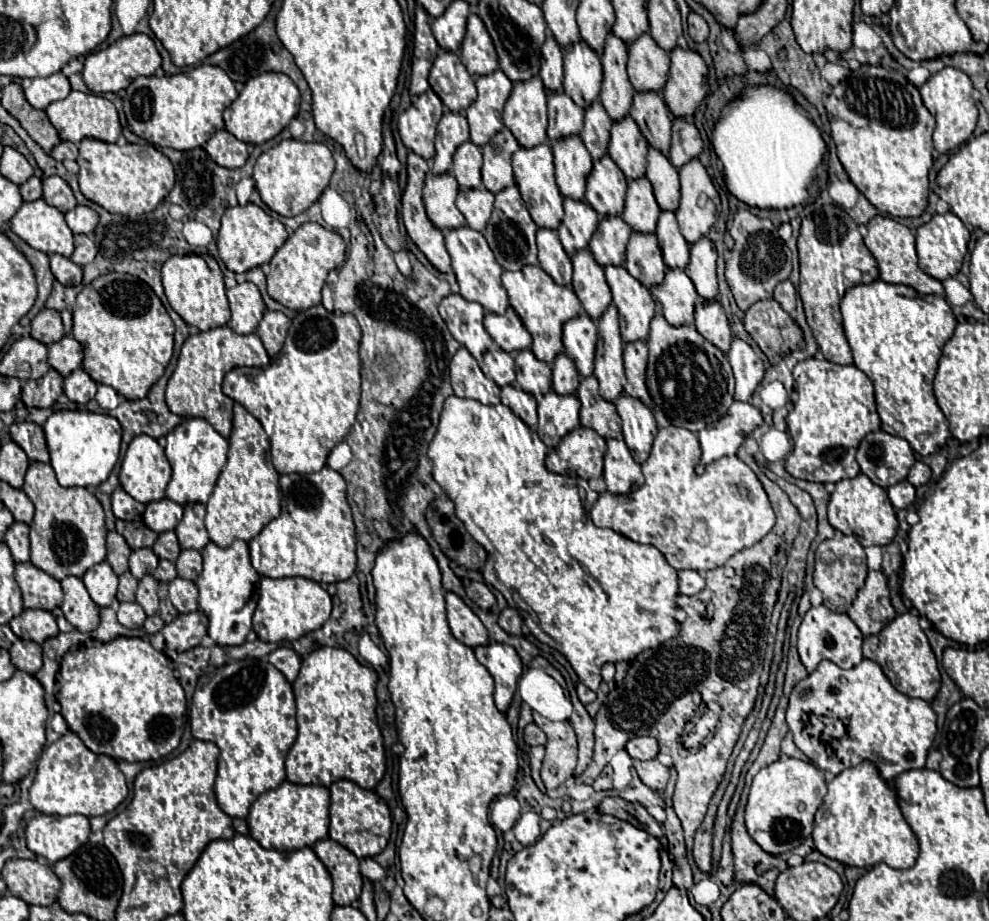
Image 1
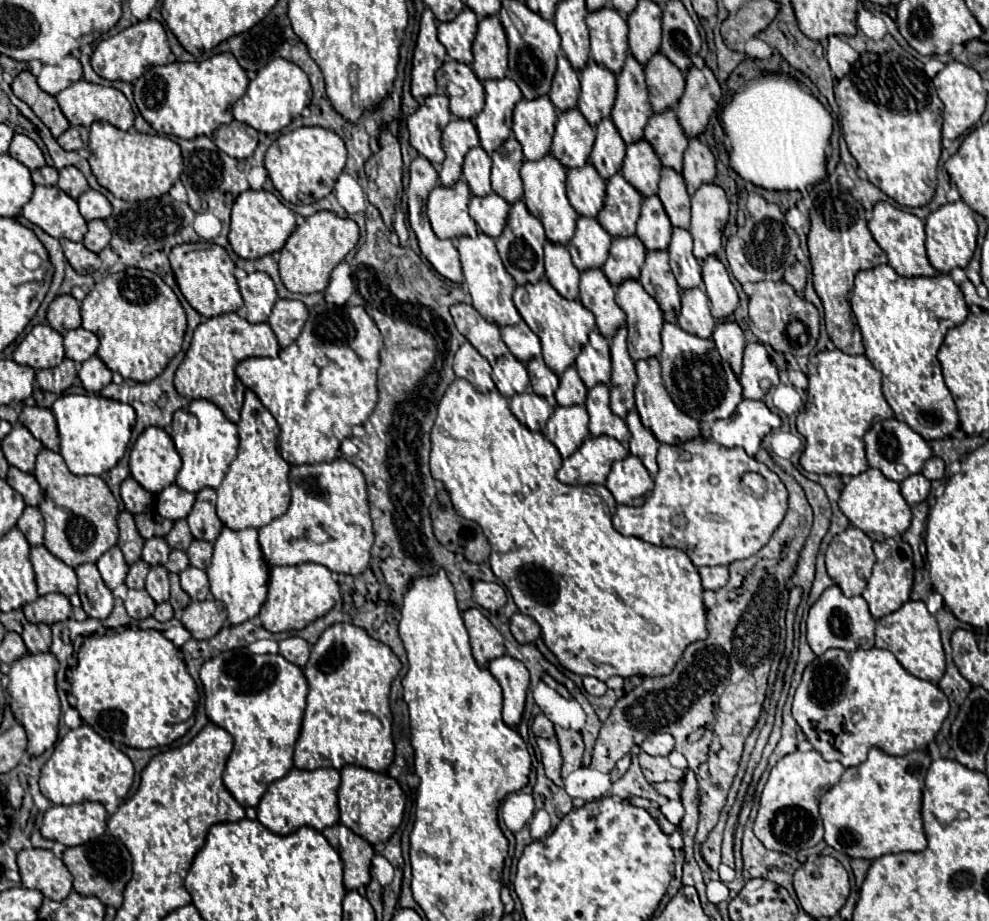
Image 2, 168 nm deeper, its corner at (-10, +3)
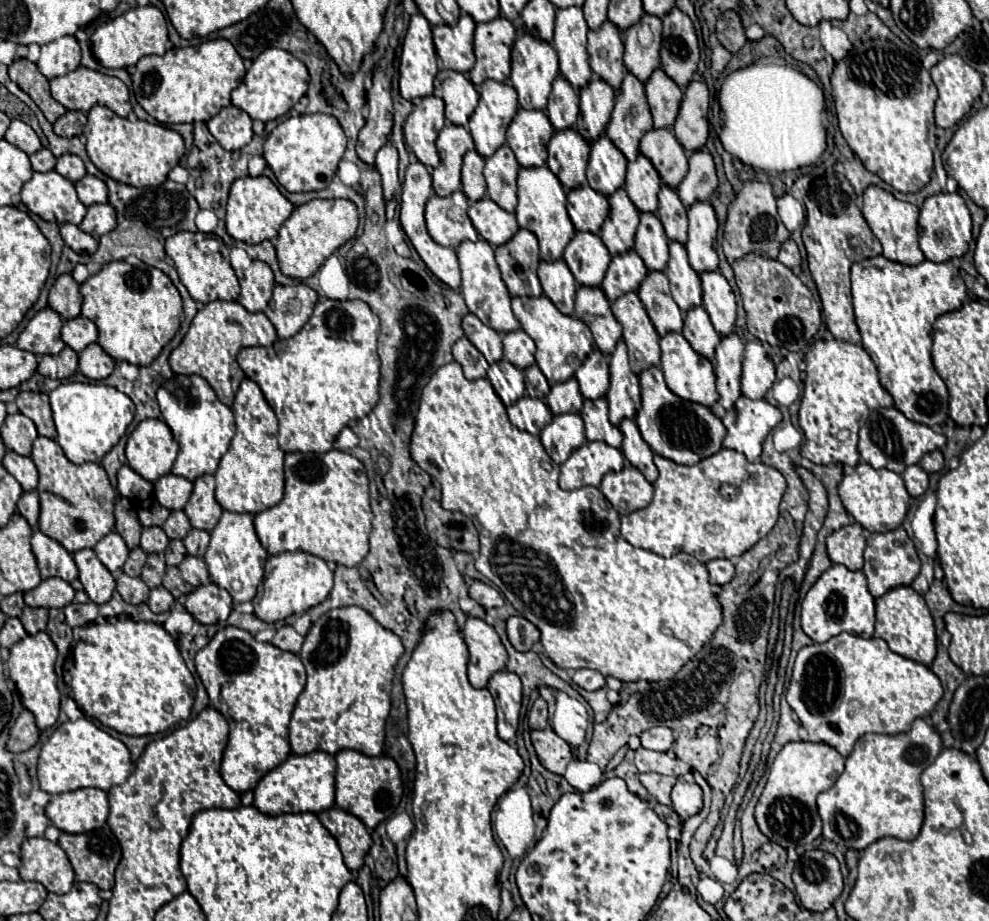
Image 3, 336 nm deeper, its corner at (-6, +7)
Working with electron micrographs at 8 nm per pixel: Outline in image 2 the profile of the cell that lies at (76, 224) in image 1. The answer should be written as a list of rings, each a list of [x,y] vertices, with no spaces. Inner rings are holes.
[[[88,190],[78,198],[78,206],[80,206],[80,214],[84,216],[86,222],[90,220],[106,220],[112,214],[112,206],[106,200],[104,194]]]

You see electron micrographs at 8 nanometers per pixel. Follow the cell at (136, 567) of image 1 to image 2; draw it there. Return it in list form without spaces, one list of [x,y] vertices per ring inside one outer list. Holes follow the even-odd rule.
[[[150,538],[150,540],[146,540],[146,544],[144,544],[142,560],[144,560],[146,564],[150,564],[150,566],[166,564],[168,554],[170,554],[170,548],[168,548],[168,544],[166,544],[164,538]]]

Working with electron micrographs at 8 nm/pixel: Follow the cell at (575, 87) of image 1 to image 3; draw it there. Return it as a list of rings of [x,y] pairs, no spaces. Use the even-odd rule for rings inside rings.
[[[596,78],[580,90],[580,116],[576,132],[580,132],[584,140],[592,142],[596,136],[604,134],[614,108],[614,98],[614,88]]]

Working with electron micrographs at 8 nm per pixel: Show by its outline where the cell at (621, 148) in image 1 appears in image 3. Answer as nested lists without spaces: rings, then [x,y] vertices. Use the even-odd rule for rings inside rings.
[[[640,154],[634,162],[628,164],[624,190],[638,212],[656,212],[660,186],[662,180],[646,156]]]

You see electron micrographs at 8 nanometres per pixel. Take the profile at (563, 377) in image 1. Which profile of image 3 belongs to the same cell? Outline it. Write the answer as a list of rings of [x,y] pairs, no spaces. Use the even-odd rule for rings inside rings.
[[[574,378],[554,384],[552,392],[546,396],[548,408],[552,410],[552,414],[564,414],[564,412],[576,412],[580,414],[584,396],[578,388],[578,382]]]

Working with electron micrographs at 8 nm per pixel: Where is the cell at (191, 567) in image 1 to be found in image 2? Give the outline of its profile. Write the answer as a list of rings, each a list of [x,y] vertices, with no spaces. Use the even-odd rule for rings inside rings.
[[[194,540],[188,548],[188,560],[190,560],[190,566],[194,568],[200,568],[200,570],[206,570],[210,560],[212,560],[212,542],[202,542],[202,540]]]

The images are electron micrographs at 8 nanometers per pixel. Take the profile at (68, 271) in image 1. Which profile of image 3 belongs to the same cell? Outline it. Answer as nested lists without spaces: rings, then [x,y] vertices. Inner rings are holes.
[[[60,224],[60,234],[64,242],[74,250],[74,252],[88,252],[94,254],[98,248],[98,240],[86,232],[82,232],[76,224]]]

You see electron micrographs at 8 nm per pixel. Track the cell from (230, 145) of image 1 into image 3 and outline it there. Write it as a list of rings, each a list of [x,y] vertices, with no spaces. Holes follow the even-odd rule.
[[[230,104],[208,120],[208,130],[222,148],[240,150],[252,140],[252,118]]]

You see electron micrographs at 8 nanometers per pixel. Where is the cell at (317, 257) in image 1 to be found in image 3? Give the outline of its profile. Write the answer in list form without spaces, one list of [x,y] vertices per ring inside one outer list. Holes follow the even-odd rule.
[[[346,198],[310,200],[302,206],[296,206],[290,218],[282,224],[276,240],[276,252],[282,274],[300,280],[312,276],[336,248],[346,244],[356,234],[356,228],[358,228],[356,204]]]

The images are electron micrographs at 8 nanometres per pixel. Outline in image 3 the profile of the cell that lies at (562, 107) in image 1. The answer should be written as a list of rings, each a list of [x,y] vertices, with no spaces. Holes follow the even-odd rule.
[[[576,130],[554,132],[548,144],[548,168],[566,190],[586,184],[590,144]]]

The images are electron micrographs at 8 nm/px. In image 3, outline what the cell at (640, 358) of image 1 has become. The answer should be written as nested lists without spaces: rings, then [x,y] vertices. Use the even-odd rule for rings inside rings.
[[[648,368],[640,374],[642,388],[642,408],[636,416],[636,424],[644,442],[652,448],[654,454],[664,456],[676,464],[698,464],[700,460],[716,454],[722,448],[722,440],[726,436],[726,428],[718,416],[712,414],[708,406],[688,402],[678,398],[664,382],[660,368]]]

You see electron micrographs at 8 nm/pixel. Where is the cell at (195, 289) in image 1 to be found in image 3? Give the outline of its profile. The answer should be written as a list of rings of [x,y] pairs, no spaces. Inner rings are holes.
[[[178,232],[166,240],[166,254],[174,260],[174,268],[182,284],[188,288],[196,302],[208,304],[212,300],[236,300],[240,294],[238,278],[230,266],[228,246],[220,236],[202,232]]]

